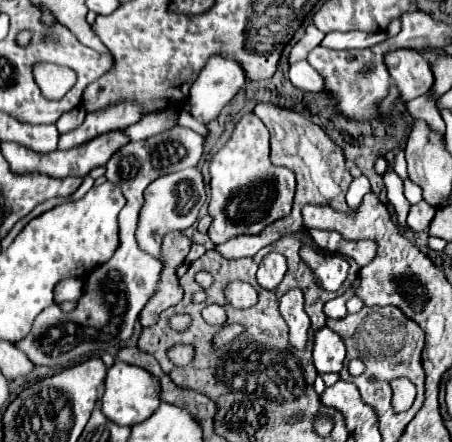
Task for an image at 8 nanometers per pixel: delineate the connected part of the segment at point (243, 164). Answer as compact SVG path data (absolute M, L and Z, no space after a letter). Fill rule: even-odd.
M244 114L232 132L232 138L210 162L210 240L222 244L240 234L260 234L266 226L290 214L294 190L294 172L270 162L268 128L258 116Z

